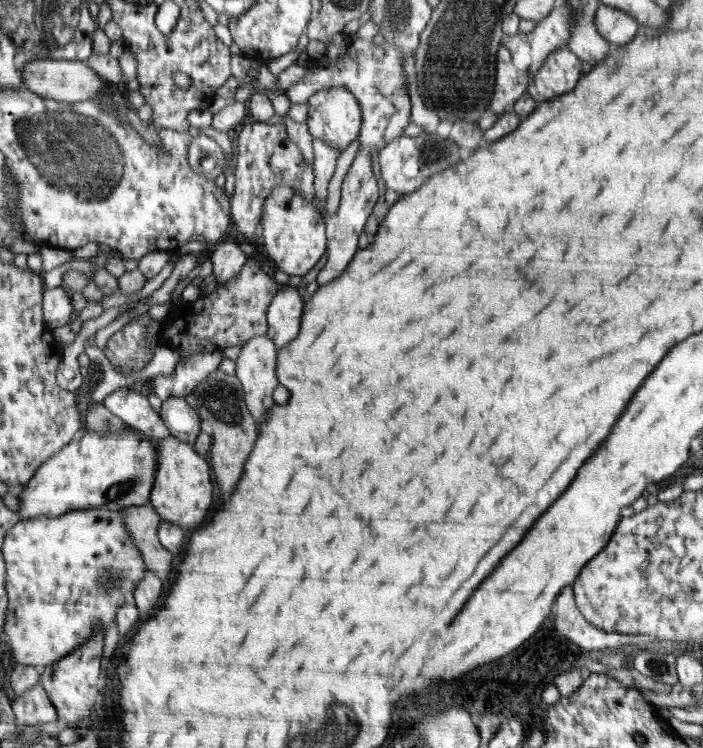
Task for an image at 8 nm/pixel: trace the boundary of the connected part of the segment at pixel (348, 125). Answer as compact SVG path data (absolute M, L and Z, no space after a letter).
M344 87L319 90L308 99L307 107L308 116L305 124L312 138L322 139L329 146L339 148L341 152L358 136L360 126L363 126L363 114L360 114L358 100Z

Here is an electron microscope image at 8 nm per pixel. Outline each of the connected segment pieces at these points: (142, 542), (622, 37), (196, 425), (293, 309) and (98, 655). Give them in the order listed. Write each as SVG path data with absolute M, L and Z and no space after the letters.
M149 502L146 506L142 504L140 507L125 507L121 511L127 524L127 532L143 554L147 570L151 570L160 580L166 582L175 558L159 541L157 530L162 519L156 509Z
M602 4L599 5L595 23L599 33L613 48L630 44L639 27L638 21L627 12Z
M168 398L159 414L172 436L190 445L195 443L201 431L201 413L191 408L185 398Z
M280 286L267 312L267 335L276 342L278 353L298 336L303 306L298 287Z
M97 622L93 635L82 646L66 657L41 669L41 686L54 705L57 720L64 720L67 726L76 726L80 720L88 718L98 696L98 678L102 672L102 644L104 644L103 624Z

